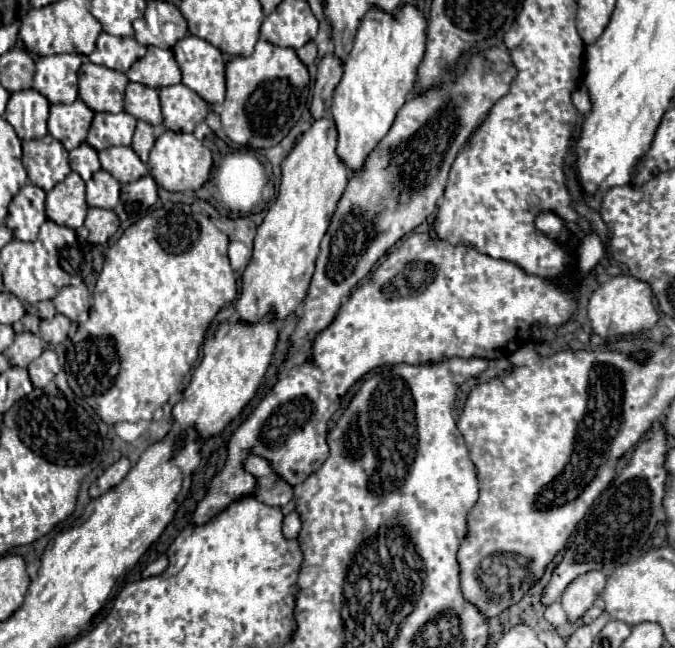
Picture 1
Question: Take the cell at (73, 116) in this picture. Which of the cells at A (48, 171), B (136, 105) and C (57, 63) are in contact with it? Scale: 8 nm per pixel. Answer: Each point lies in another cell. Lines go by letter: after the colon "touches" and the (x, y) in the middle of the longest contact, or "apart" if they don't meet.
A: touches (58, 141)
B: apart
C: touches (63, 102)

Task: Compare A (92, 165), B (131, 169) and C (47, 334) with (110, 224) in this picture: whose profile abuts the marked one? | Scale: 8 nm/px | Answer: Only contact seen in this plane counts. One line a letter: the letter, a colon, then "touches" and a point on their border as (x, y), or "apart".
A: apart
B: apart
C: apart

